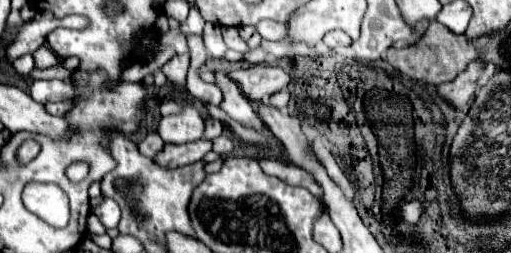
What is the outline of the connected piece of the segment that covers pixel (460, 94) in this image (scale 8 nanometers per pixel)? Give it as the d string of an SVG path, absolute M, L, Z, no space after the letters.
M473 61L473 63L467 67L467 71L461 73L455 81L443 83L443 85L439 85L437 89L439 89L439 93L441 93L445 99L449 99L449 103L455 105L455 109L465 109L467 103L469 103L469 99L473 97L473 93L475 93L475 89L477 89L475 81L477 81L479 75L483 73L483 69L485 69L485 65L483 65L481 61Z

